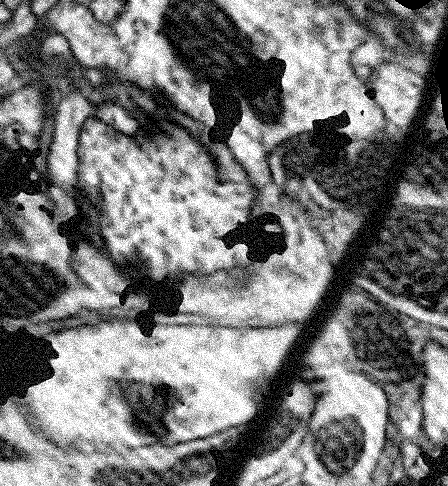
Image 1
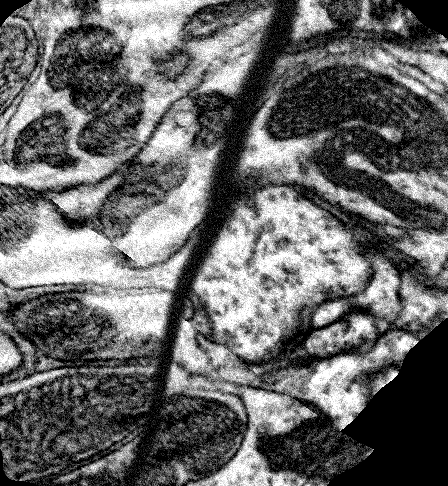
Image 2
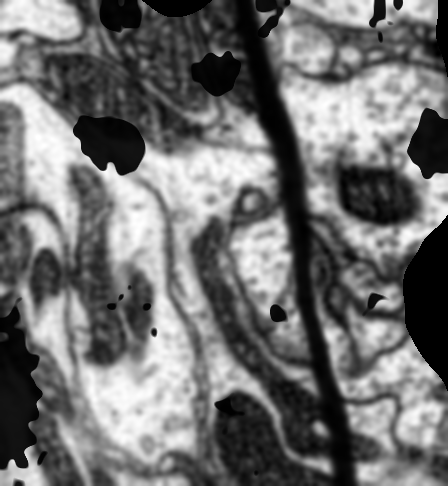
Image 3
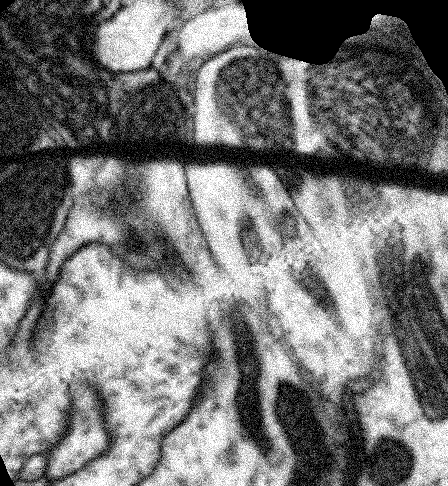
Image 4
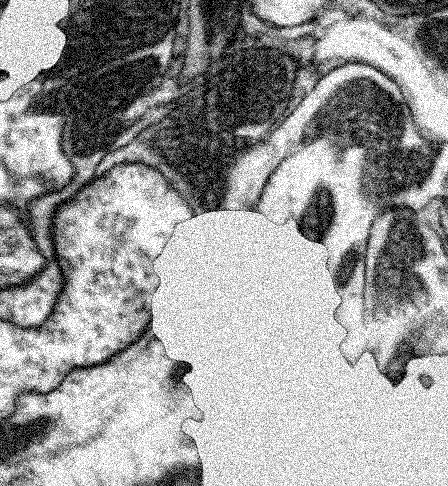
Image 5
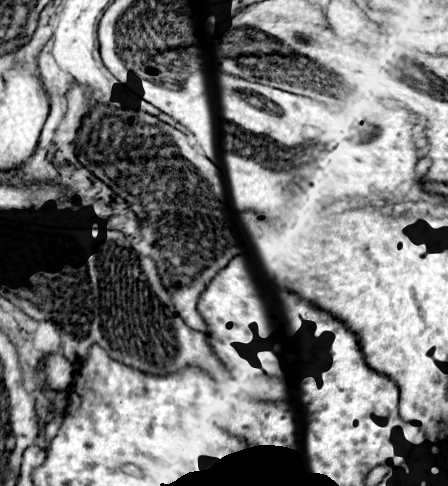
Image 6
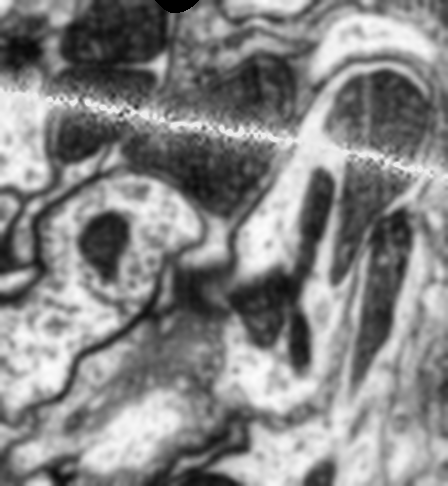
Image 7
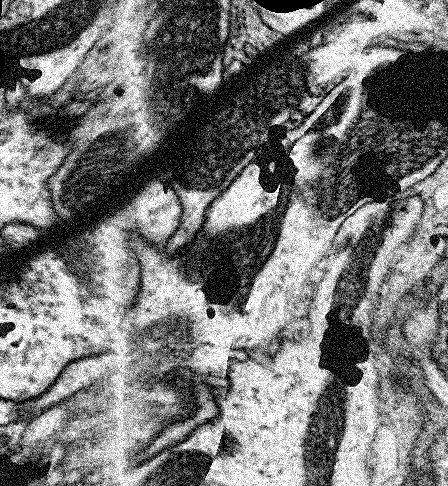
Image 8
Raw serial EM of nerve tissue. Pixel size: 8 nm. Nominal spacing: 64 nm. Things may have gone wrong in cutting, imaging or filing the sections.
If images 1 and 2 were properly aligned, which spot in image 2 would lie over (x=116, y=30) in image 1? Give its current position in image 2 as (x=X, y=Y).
(x=374, y=379)

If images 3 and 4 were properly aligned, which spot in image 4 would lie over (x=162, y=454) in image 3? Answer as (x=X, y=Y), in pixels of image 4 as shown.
(x=365, y=381)

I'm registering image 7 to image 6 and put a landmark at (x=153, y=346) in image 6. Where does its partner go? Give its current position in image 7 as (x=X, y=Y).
(x=78, y=136)

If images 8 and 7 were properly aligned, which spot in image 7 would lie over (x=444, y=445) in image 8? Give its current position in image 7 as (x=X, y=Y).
(x=426, y=480)

